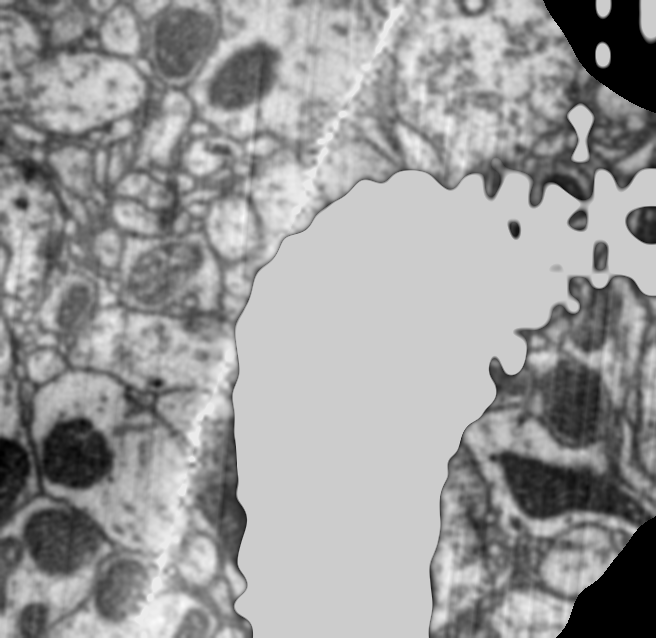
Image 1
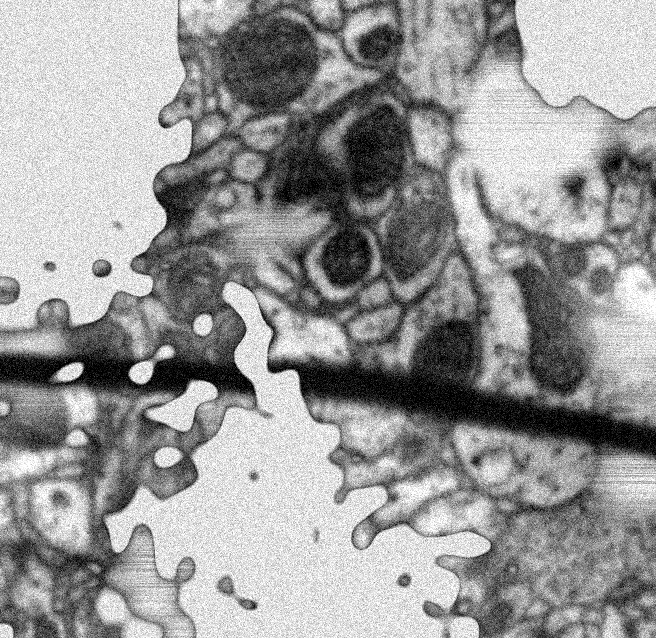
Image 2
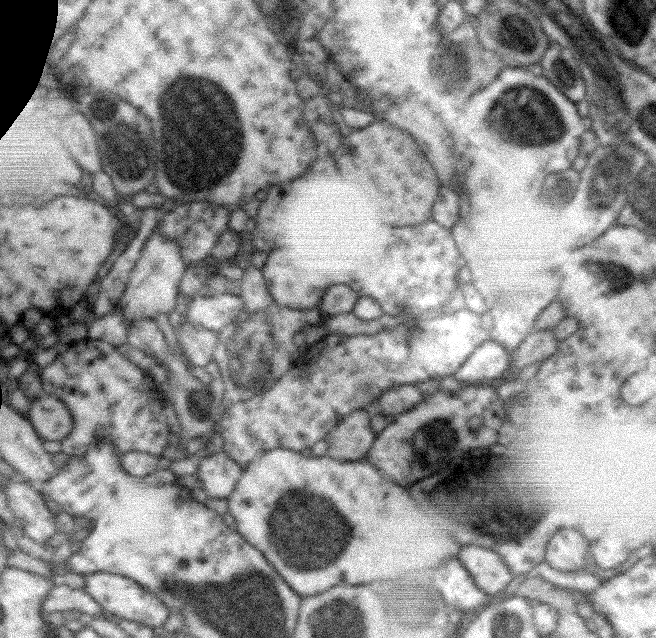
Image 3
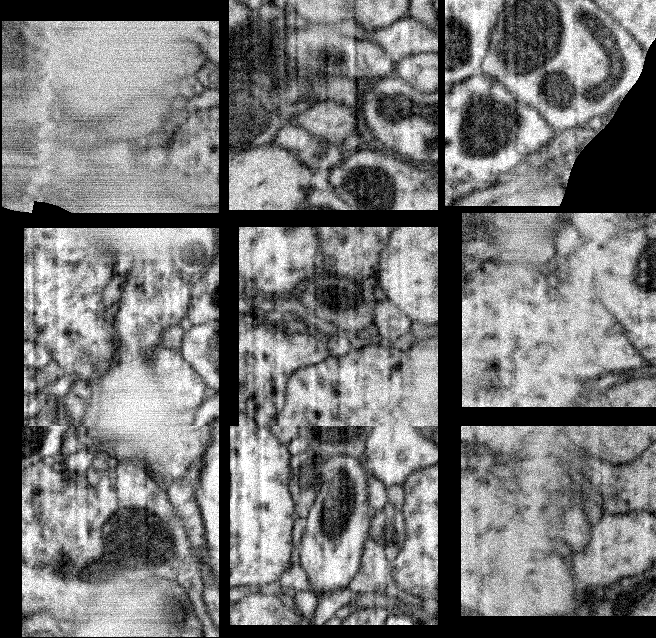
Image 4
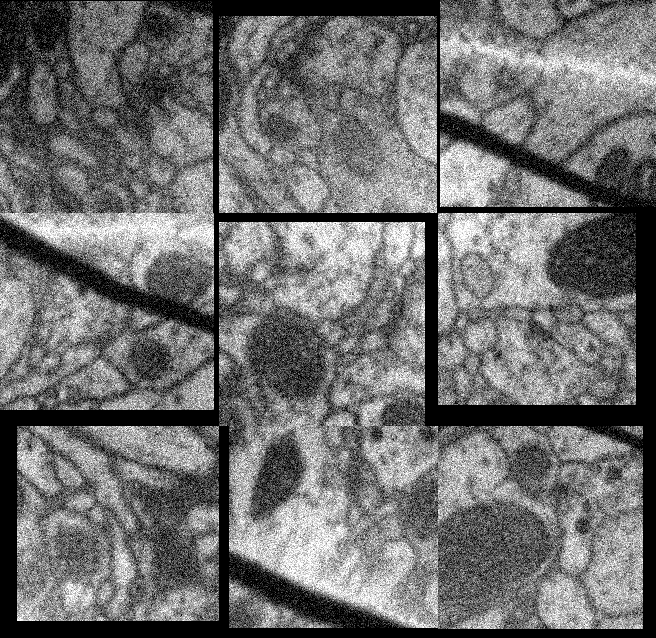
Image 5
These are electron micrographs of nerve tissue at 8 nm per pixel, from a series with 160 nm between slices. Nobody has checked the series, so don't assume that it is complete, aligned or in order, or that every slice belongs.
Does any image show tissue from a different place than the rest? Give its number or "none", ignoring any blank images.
none

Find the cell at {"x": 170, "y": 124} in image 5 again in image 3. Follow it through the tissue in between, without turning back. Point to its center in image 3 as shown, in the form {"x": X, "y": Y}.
{"x": 234, "y": 603}

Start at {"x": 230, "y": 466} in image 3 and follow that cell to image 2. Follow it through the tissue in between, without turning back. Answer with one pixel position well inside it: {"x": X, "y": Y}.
{"x": 625, "y": 202}

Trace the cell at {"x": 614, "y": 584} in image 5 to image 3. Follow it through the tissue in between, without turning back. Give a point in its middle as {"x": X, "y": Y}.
{"x": 388, "y": 178}

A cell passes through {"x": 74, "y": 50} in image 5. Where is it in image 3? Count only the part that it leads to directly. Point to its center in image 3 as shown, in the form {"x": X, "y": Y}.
{"x": 320, "y": 521}

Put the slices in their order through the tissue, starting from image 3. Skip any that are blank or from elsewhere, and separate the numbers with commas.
3, 1, 4, 2, 5

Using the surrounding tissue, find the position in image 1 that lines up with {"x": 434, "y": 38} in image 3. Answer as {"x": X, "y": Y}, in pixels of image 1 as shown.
{"x": 500, "y": 146}

